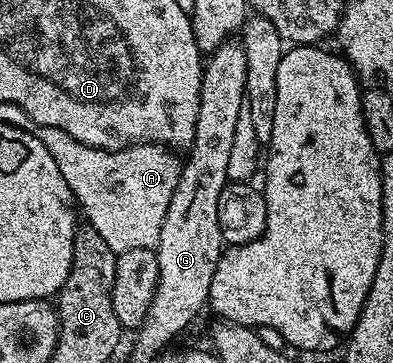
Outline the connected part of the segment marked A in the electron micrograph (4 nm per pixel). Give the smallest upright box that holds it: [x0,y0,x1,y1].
[35,127,182,251]

